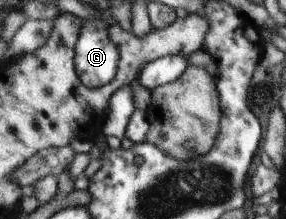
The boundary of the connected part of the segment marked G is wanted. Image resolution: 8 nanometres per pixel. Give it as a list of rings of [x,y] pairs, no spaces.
[[[93,18],[83,22],[75,46],[75,68],[87,88],[101,88],[117,76],[121,52],[111,39],[109,28],[111,24]]]

